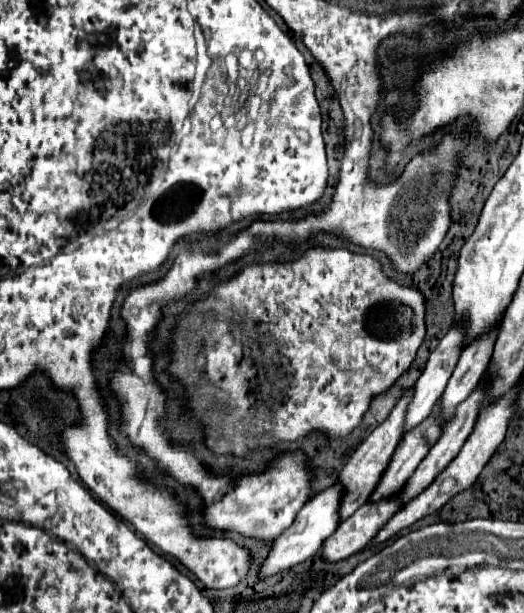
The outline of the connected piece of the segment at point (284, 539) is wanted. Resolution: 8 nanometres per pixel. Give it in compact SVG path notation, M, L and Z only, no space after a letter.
M334 484L330 488L326 488L324 492L318 492L314 498L310 498L304 508L298 512L298 516L294 518L292 526L286 528L278 538L272 540L272 548L266 556L266 560L262 562L260 566L260 580L264 578L270 578L270 576L276 576L308 558L312 558L318 550L320 550L320 544L338 528L338 508L340 508L340 500L342 500L342 486L340 484Z

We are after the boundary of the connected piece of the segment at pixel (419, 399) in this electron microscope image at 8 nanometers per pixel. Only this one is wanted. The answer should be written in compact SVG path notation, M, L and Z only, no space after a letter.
M450 326L448 334L440 340L440 344L432 350L426 368L422 376L416 382L412 402L406 410L406 420L404 420L404 434L422 424L426 416L430 416L434 404L440 400L450 372L454 372L458 356L460 356L460 344L464 340L462 330L458 326Z

